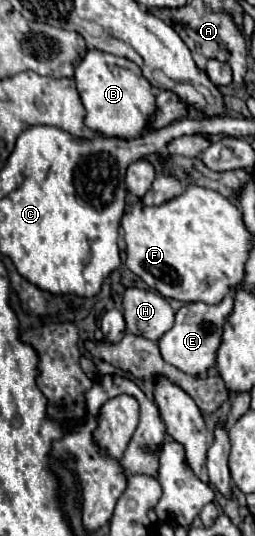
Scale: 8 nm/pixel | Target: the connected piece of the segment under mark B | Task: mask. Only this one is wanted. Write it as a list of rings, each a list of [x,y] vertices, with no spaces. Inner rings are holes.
[[[89,49],[75,67],[75,83],[87,111],[85,125],[89,129],[99,131],[105,137],[121,139],[135,139],[147,129],[155,111],[155,95],[139,65],[99,49]]]

